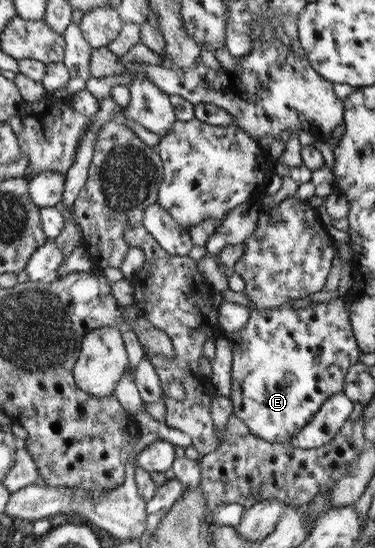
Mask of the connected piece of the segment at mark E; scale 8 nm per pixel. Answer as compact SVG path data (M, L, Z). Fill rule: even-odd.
M335 297L330 303L311 303L310 307L305 309L300 308L298 311L294 311L290 307L280 307L263 311L251 309L250 320L245 325L245 328L225 336L232 344L232 384L230 397L230 400L233 402L232 415L244 421L245 425L249 427L250 433L269 443L292 443L293 439L300 433L300 430L309 425L313 417L319 413L327 399L344 390L346 374L350 371L350 367L355 366L355 363L359 361L358 341L355 341L356 335L353 335L353 329L351 329L352 324L349 321L349 311L345 309L344 302L343 298Z

